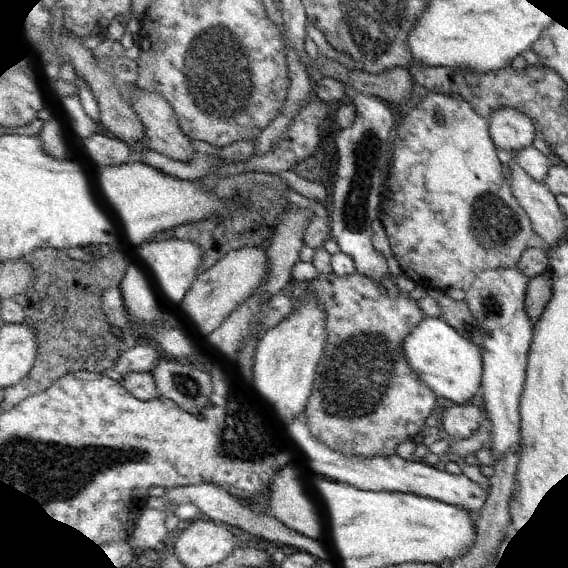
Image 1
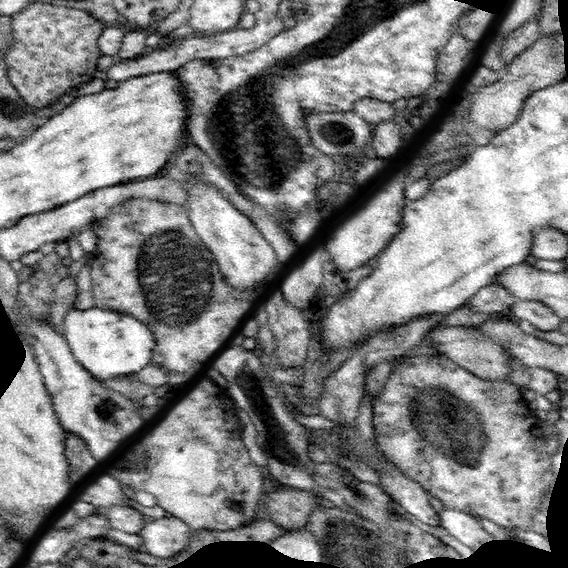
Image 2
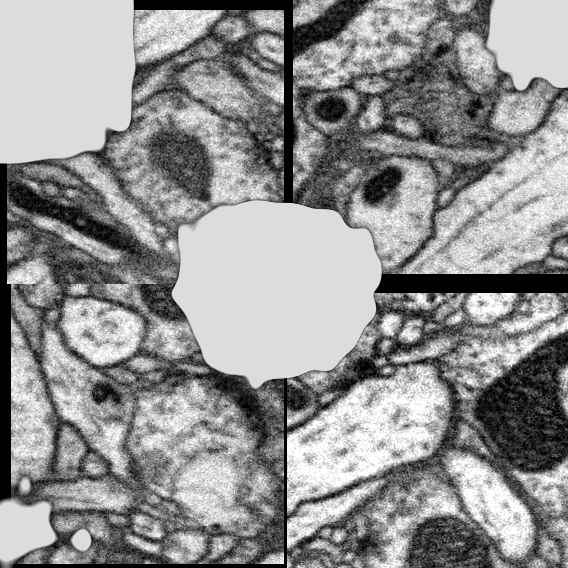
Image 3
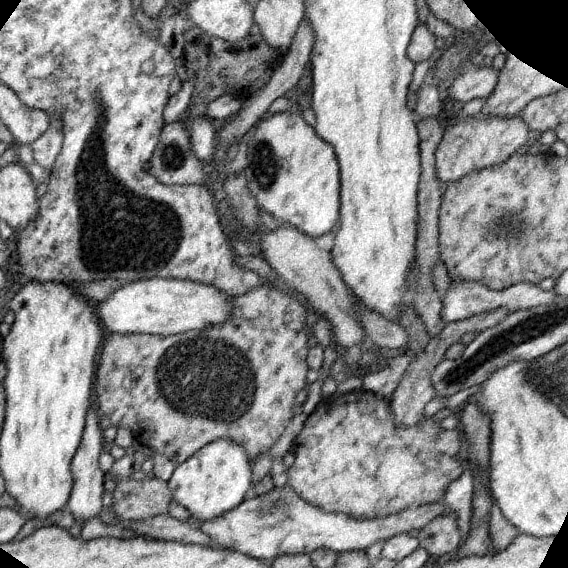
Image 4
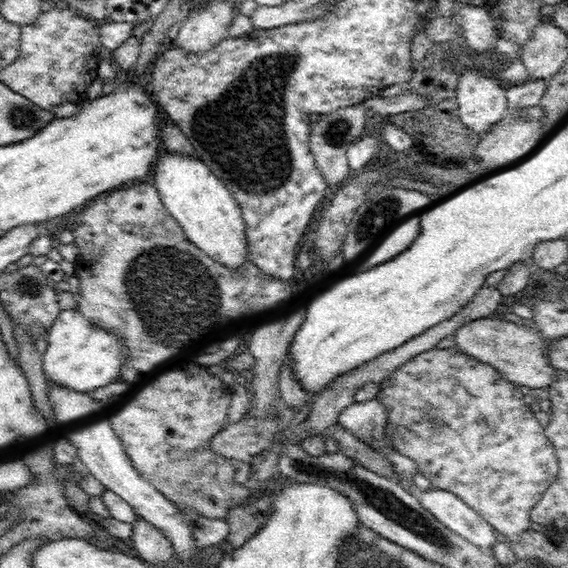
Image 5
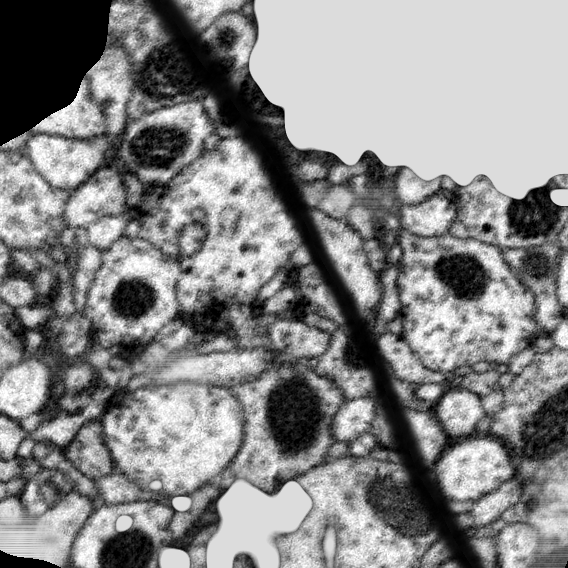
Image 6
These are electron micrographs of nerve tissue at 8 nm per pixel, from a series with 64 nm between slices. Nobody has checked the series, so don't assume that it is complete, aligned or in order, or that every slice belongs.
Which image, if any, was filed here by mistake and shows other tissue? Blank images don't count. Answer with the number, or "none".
6

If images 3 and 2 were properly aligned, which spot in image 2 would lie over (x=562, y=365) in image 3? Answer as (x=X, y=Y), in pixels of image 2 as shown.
(x=287, y=81)

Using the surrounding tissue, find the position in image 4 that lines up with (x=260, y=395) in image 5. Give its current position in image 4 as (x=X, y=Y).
(x=383, y=368)

